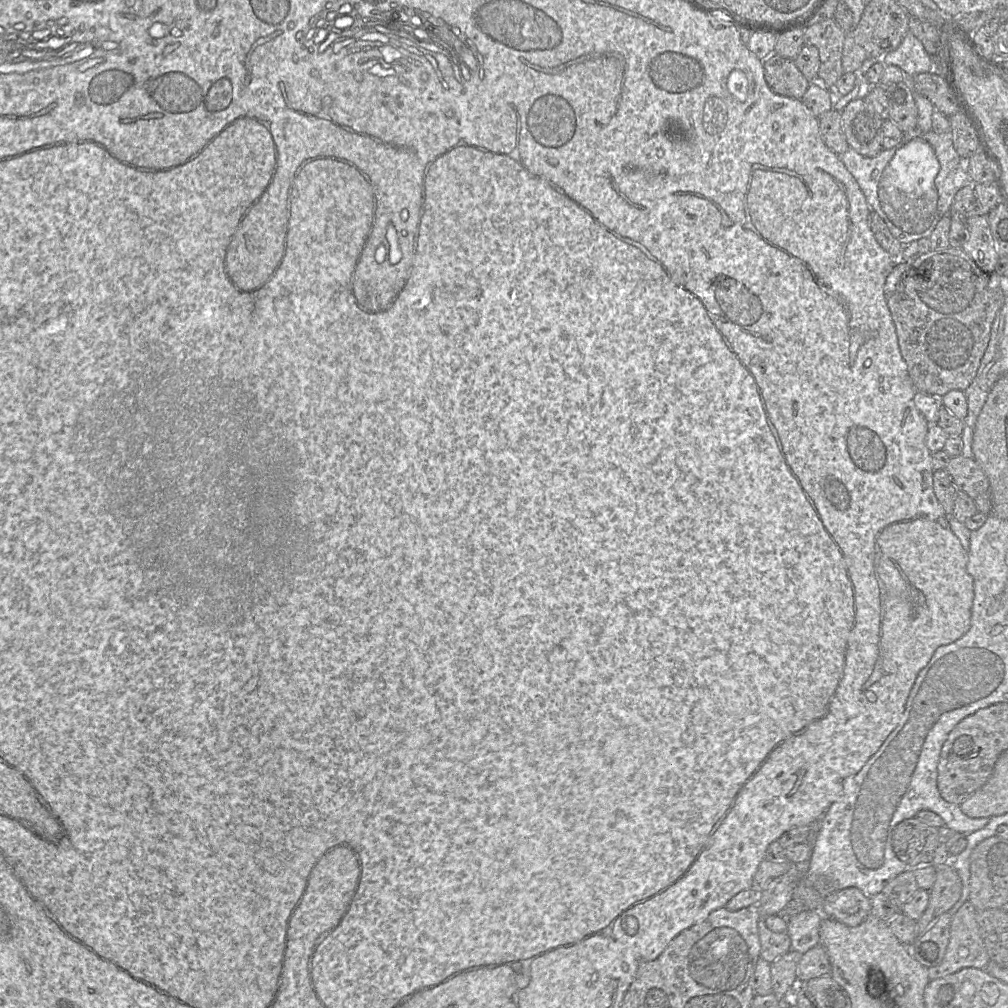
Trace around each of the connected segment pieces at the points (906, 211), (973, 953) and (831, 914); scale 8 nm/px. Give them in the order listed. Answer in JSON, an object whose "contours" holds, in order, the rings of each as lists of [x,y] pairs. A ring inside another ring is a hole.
{"contours":[[[[933,130],[921,132],[918,138],[901,148],[882,149],[873,157],[863,156],[849,146],[841,155],[841,160],[864,193],[870,206],[870,213],[877,212],[902,245],[908,245],[921,238],[929,238],[940,219],[948,215],[957,192],[969,184],[974,184],[967,172],[967,161],[954,147],[951,131],[942,134]]],[[[966,901],[953,915],[950,939],[941,963],[927,968],[931,980],[946,977],[964,968],[986,970],[989,955],[984,947],[977,923],[977,910]]],[[[847,887],[828,893],[821,905],[823,917],[855,927],[871,916],[871,897],[857,887]]]]}

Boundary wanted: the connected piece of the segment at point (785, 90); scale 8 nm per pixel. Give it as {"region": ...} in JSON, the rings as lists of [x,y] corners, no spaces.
{"region":[[[775,53],[763,60],[764,77],[769,88],[776,94],[801,99],[810,81],[797,68],[794,59]]]}

